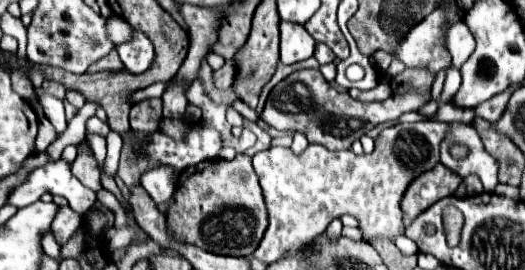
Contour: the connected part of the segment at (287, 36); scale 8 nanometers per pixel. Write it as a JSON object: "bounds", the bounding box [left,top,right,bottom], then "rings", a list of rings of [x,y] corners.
{"bounds":[280,23,316,65],"rings":[[[280,23],[280,61],[286,65],[304,61],[314,55],[316,41],[306,31],[304,25],[298,23]]]}

